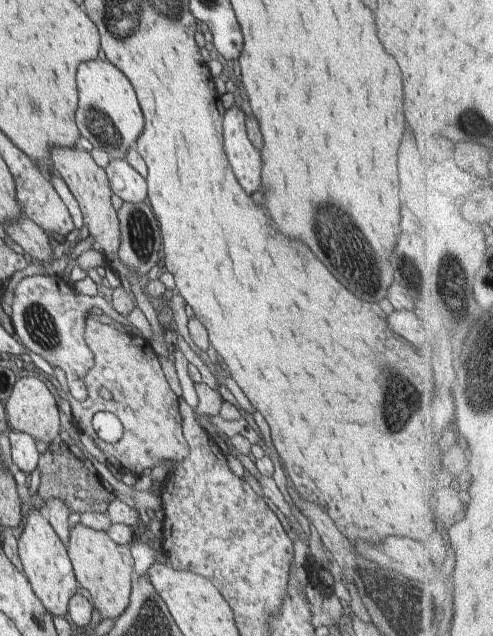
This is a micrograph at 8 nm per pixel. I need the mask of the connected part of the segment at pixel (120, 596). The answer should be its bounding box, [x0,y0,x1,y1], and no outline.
[67,523,136,619]

